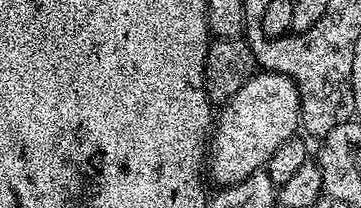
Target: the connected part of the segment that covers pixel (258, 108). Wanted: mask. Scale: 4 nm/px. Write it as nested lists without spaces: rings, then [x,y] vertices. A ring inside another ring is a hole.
[[[258,71],[246,82],[243,90],[225,101],[216,113],[211,143],[207,148],[208,179],[212,183],[214,180],[217,186],[228,186],[243,182],[243,178],[252,172],[262,171],[271,154],[275,154],[283,142],[298,135],[300,122],[301,99],[293,80],[274,72]]]

